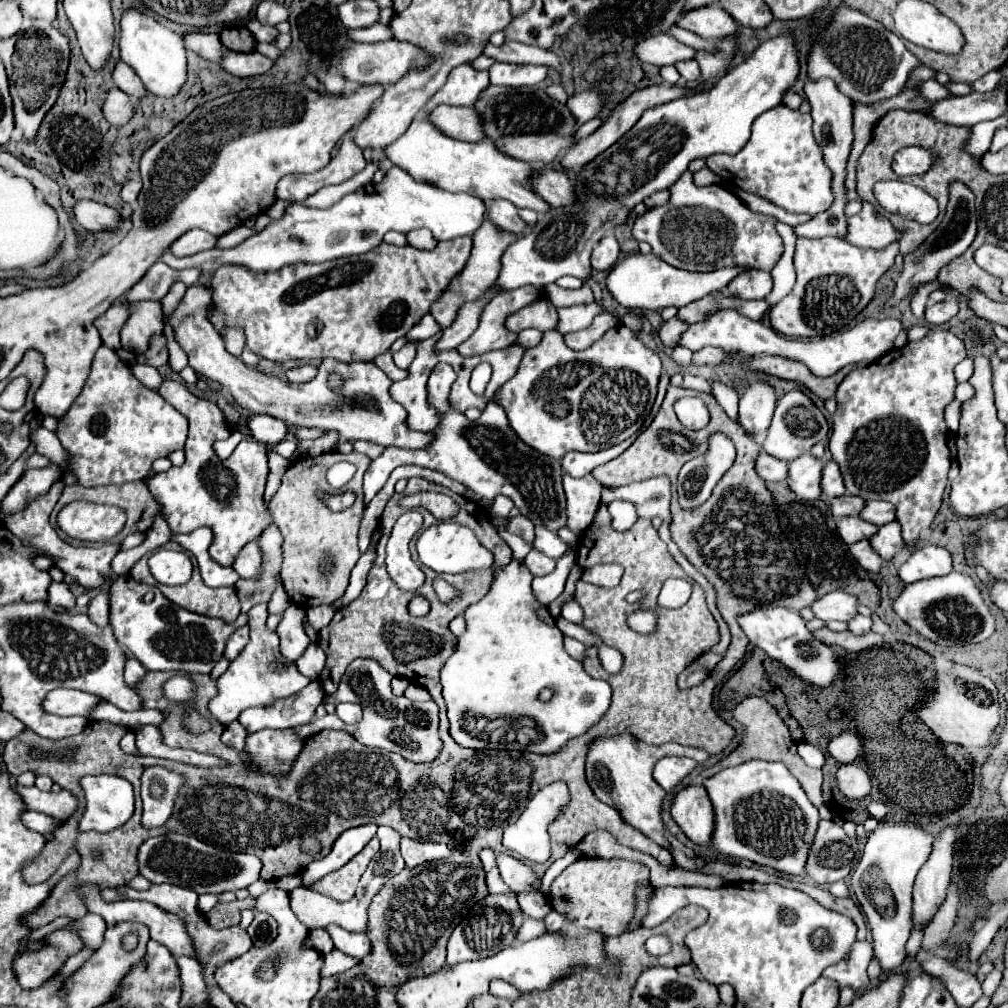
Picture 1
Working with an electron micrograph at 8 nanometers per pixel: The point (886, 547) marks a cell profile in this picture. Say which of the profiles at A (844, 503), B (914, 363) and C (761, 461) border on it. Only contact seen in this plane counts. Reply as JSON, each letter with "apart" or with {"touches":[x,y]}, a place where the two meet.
{"A":"apart","B":{"touches":[901,533]},"C":"apart"}

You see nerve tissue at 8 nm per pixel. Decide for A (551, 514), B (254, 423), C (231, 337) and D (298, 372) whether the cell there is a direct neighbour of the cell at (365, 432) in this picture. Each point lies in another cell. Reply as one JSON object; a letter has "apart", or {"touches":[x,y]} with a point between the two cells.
{"A":{"touches":[408,448]},"B":{"touches":[272,417]},"C":{"touches":[225,347]},"D":{"touches":[305,381]}}

